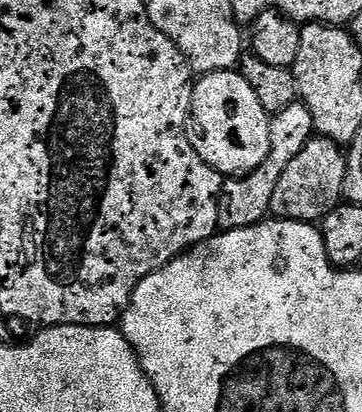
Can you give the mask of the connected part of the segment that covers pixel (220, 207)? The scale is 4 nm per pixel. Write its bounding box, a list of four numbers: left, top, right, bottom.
[217,100,314,231]

